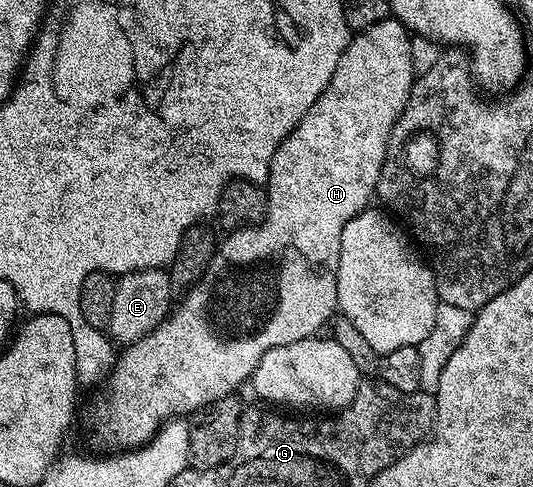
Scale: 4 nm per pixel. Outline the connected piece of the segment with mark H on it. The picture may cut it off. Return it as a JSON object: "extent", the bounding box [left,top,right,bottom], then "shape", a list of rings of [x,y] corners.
{"extent":[93,18,415,449],"shape":[[[387,18],[371,25],[367,29],[356,32],[350,38],[345,47],[345,51],[339,57],[339,65],[335,65],[335,73],[323,89],[319,101],[311,105],[311,109],[299,121],[299,125],[289,136],[282,141],[275,149],[275,157],[271,157],[269,166],[269,182],[267,184],[267,194],[269,205],[265,209],[265,218],[259,223],[239,227],[228,232],[229,235],[220,240],[213,255],[212,263],[206,268],[201,278],[197,280],[184,294],[180,296],[181,304],[174,306],[166,315],[164,321],[158,324],[153,331],[147,333],[139,341],[128,344],[116,356],[116,363],[104,380],[103,388],[105,392],[98,397],[93,413],[93,425],[96,435],[106,443],[109,449],[128,449],[137,448],[145,445],[162,424],[174,417],[185,417],[190,413],[196,413],[208,403],[213,403],[217,399],[222,399],[225,395],[234,394],[241,382],[248,380],[253,371],[259,365],[259,361],[265,353],[272,347],[279,345],[291,345],[300,339],[312,339],[318,334],[321,326],[328,324],[334,318],[338,310],[337,305],[337,270],[339,269],[339,249],[341,248],[341,238],[343,237],[343,225],[351,221],[359,212],[366,210],[370,206],[369,202],[374,202],[377,194],[377,182],[379,181],[381,170],[390,154],[391,148],[389,138],[395,129],[395,121],[403,113],[407,105],[407,97],[413,88],[415,70],[413,71],[413,43],[411,33],[403,26],[398,19]]]}

